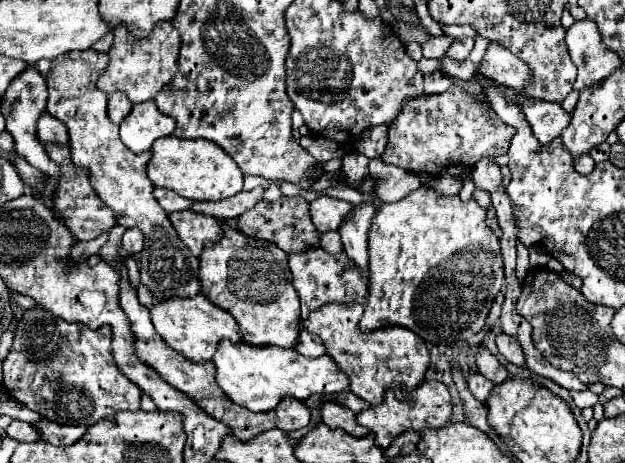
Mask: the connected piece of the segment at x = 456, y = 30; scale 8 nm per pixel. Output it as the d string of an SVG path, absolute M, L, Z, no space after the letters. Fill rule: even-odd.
M442 25L442 31L452 37L478 37L478 33L468 25Z

